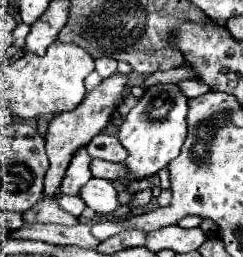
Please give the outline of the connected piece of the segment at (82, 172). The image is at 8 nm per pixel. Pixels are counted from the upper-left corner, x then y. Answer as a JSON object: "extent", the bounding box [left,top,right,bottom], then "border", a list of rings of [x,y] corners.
{"extent":[60,147,92,195],"border":[[[82,147],[80,151],[76,151],[76,155],[72,157],[70,165],[68,165],[68,171],[66,171],[66,177],[60,185],[60,193],[62,195],[78,195],[80,187],[92,177],[90,173],[90,161],[92,157],[88,155],[86,147]]]}

